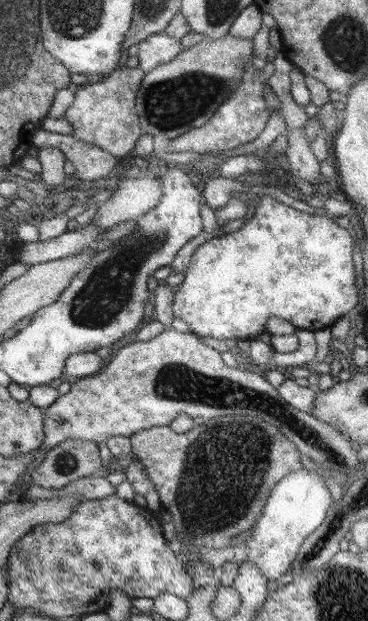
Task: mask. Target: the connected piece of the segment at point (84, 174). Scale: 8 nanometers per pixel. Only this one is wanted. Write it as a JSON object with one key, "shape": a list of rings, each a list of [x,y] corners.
{"shape":[[[39,129],[33,134],[32,145],[57,148],[75,166],[75,176],[80,180],[103,181],[111,176],[116,159],[93,144],[79,142],[69,135]]]}

